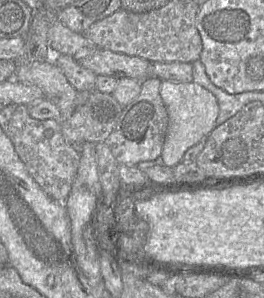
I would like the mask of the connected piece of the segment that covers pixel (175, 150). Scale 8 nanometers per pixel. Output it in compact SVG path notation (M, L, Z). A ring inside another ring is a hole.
M163 80L160 95L168 112L168 128L160 158L165 166L173 168L182 161L190 147L208 137L216 127L219 105L210 91L194 81L183 83Z

